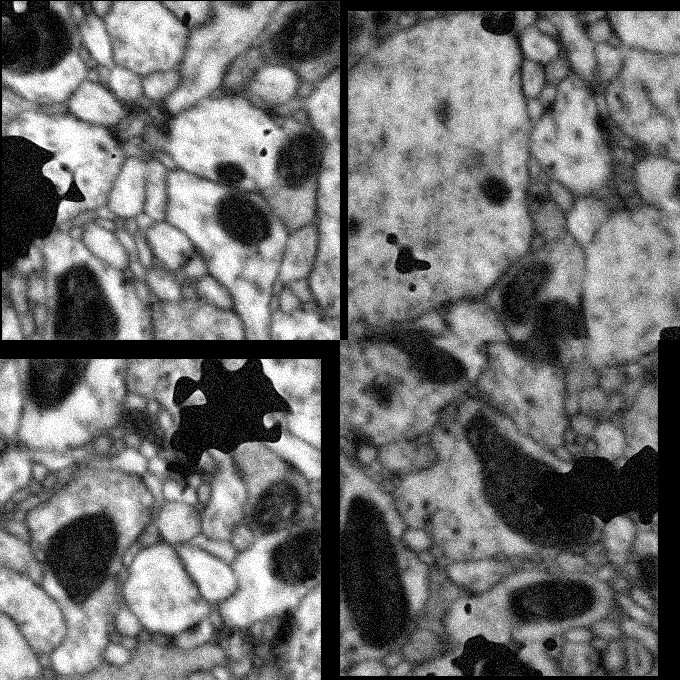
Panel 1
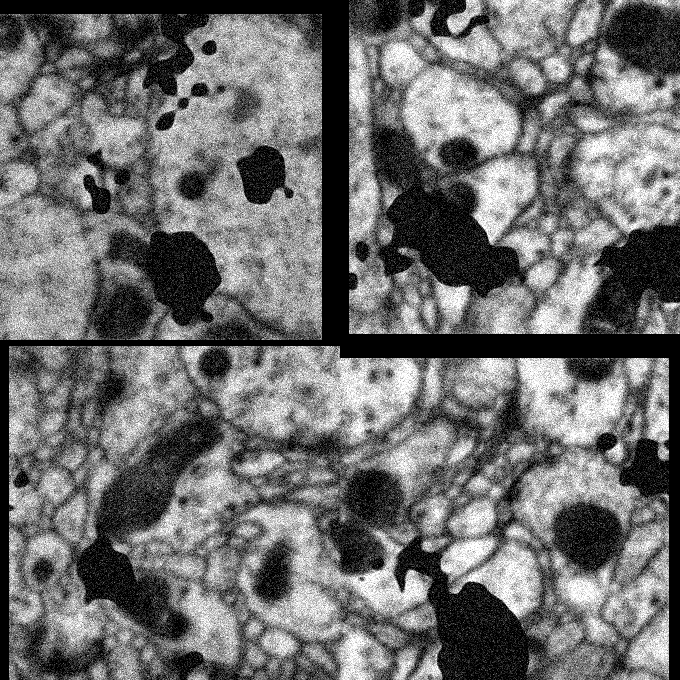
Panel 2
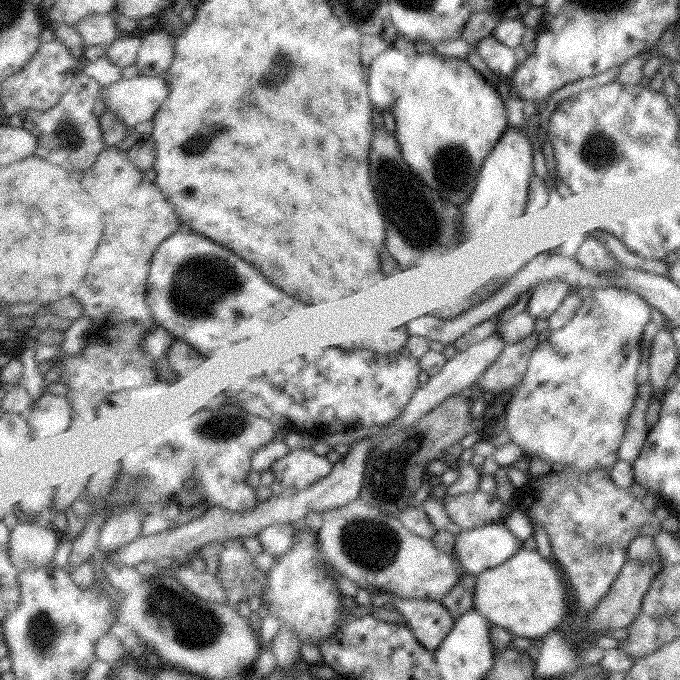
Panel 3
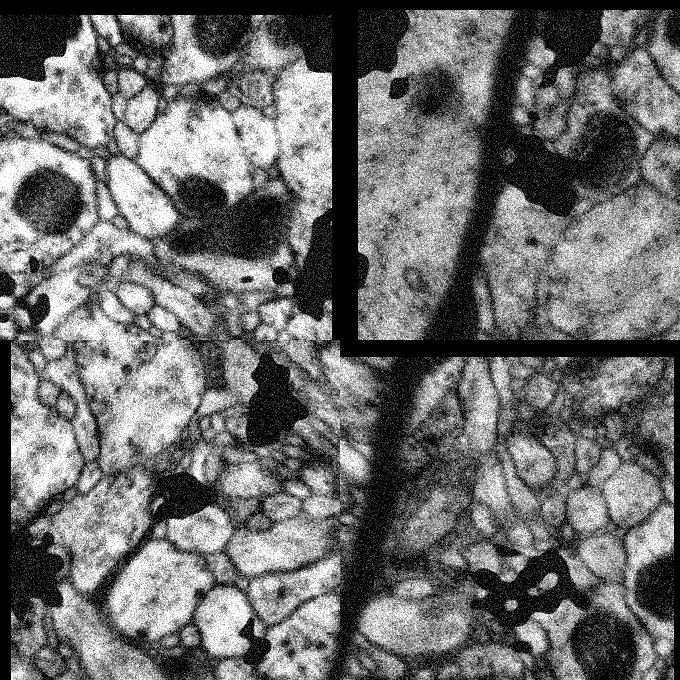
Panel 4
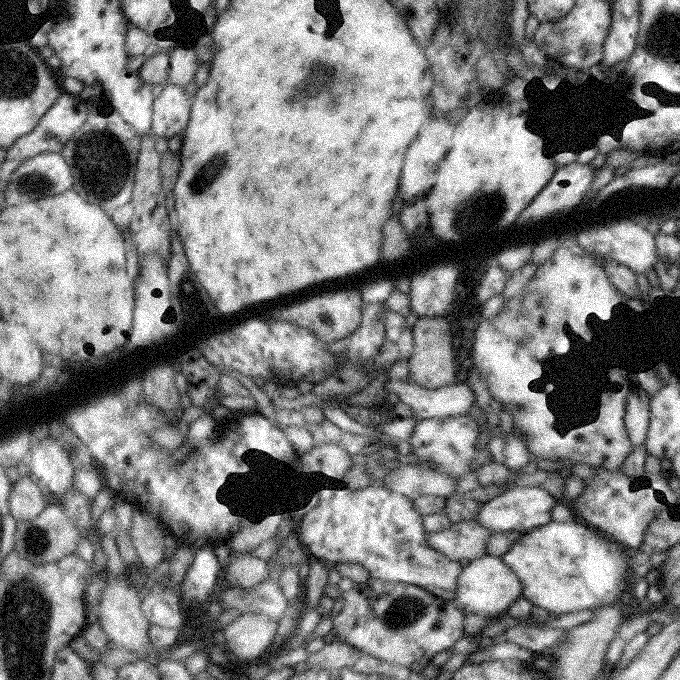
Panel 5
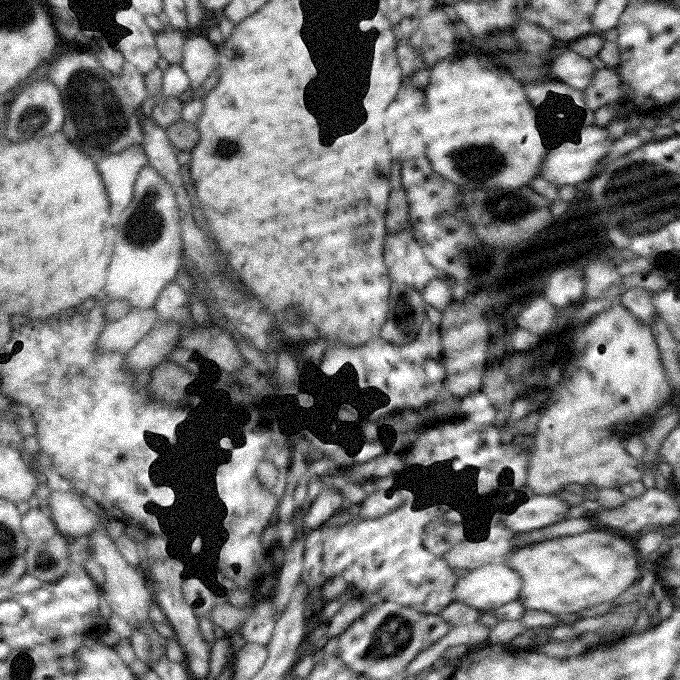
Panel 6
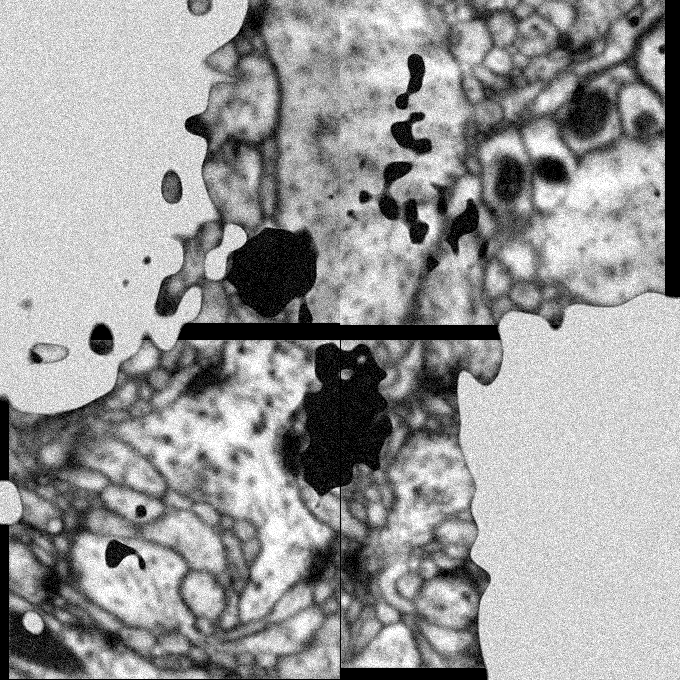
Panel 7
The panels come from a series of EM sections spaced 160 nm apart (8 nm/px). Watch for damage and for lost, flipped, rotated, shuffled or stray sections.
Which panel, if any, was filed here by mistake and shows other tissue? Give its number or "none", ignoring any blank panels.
none

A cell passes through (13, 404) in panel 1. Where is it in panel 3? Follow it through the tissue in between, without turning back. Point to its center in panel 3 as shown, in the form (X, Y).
(663, 361)

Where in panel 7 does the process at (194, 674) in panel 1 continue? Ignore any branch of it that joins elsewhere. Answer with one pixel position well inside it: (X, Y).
(204, 597)

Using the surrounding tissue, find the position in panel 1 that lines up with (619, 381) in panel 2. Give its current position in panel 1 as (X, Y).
(26, 399)

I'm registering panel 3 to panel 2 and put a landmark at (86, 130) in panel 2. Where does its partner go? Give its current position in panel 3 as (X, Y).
(83, 99)

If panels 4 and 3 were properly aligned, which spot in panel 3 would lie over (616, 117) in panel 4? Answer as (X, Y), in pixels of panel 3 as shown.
(65, 102)

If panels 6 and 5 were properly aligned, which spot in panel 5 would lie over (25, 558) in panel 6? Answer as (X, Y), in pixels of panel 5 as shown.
(5, 542)

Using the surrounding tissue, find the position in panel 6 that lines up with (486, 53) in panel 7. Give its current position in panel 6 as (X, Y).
(194, 71)

